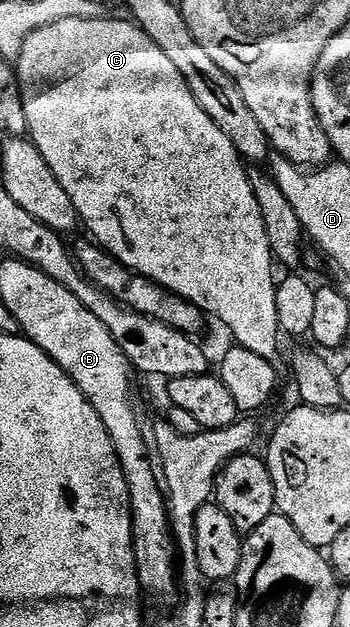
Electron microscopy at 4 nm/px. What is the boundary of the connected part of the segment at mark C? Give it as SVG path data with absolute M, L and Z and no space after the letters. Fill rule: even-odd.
M66 18L60 22L52 22L40 30L36 30L24 42L22 53L16 57L16 71L18 73L18 84L22 87L24 114L28 114L28 138L34 143L36 150L40 150L40 154L44 154L44 162L48 162L48 170L52 170L52 174L56 174L56 182L60 182L60 186L64 186L64 191L67 192L68 198L72 198L72 206L76 206L79 221L84 225L84 228L86 224L87 230L94 235L91 236L93 243L104 249L109 256L119 260L131 273L143 276L145 280L150 280L154 284L158 284L161 288L165 288L167 292L171 292L172 295L184 298L190 304L195 304L207 317L215 316L238 339L235 340L237 347L252 350L252 354L260 354L260 358L264 358L265 360L277 361L279 359L278 336L280 337L280 329L278 319L276 318L276 290L278 289L276 279L274 280L276 261L272 253L270 253L268 234L264 234L264 218L260 214L260 206L256 202L256 194L250 185L250 172L247 165L244 163L241 154L236 150L236 146L232 146L232 142L228 142L228 137L220 131L220 126L216 126L216 122L212 122L212 118L208 118L208 114L204 114L204 110L200 110L200 102L196 102L192 90L188 90L188 82L184 82L184 78L180 78L180 70L176 70L174 63L164 55L164 50L160 50L160 46L156 46L156 42L152 42L152 38L148 38L148 34L144 34L144 30L140 30L137 24L131 22L129 19L106 19Z

